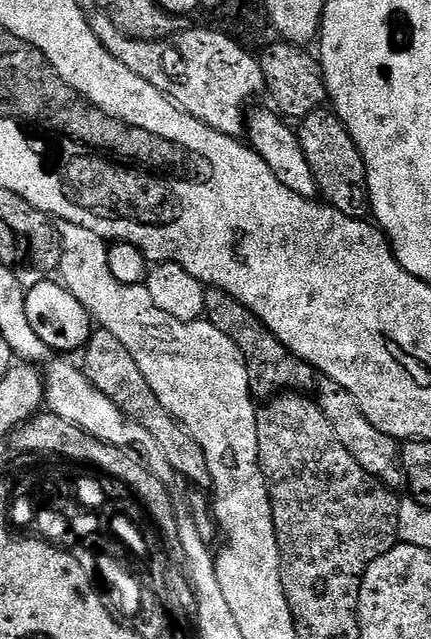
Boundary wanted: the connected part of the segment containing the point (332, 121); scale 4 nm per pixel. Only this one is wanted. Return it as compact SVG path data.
M323 106L301 117L296 131L300 138L300 150L312 168L321 199L331 208L349 216L365 217L370 212L366 194L366 167L358 147L352 142L348 130L329 107Z

